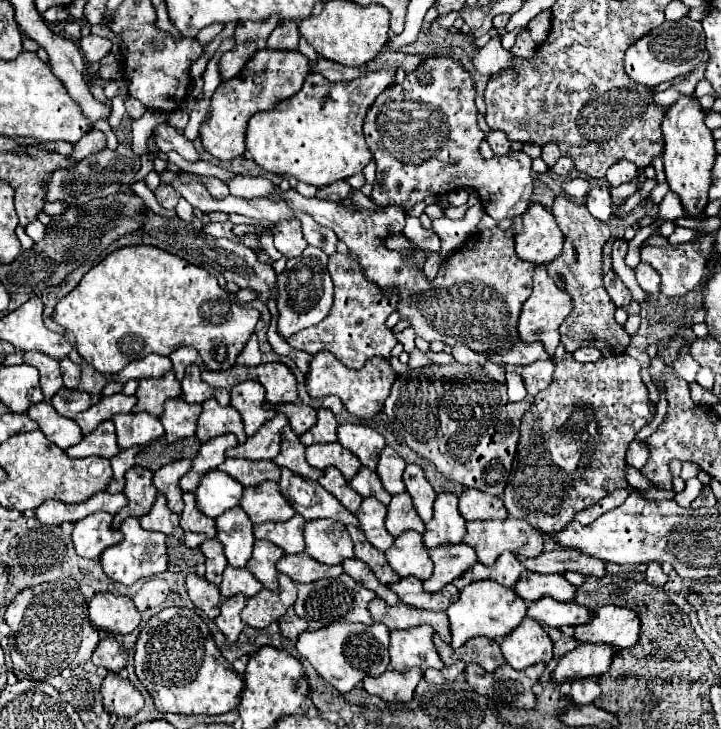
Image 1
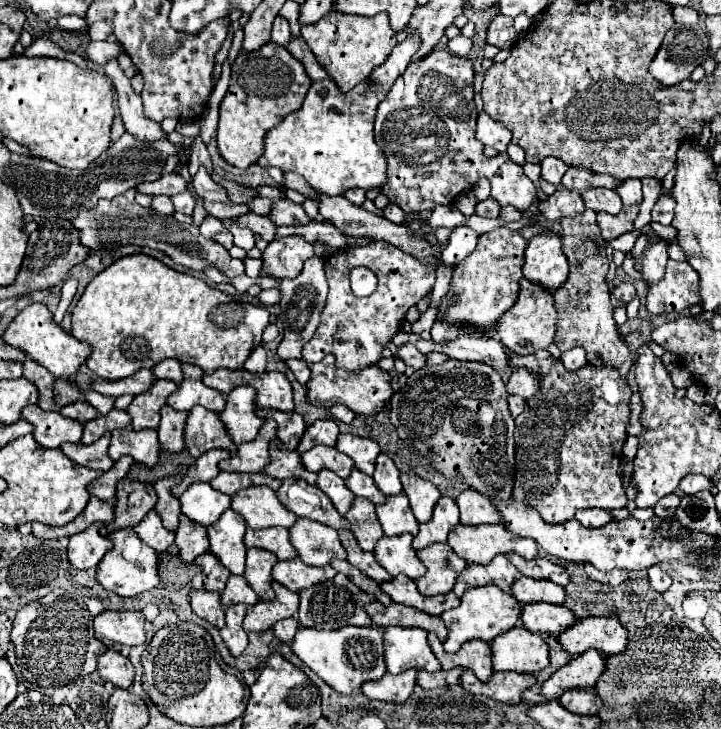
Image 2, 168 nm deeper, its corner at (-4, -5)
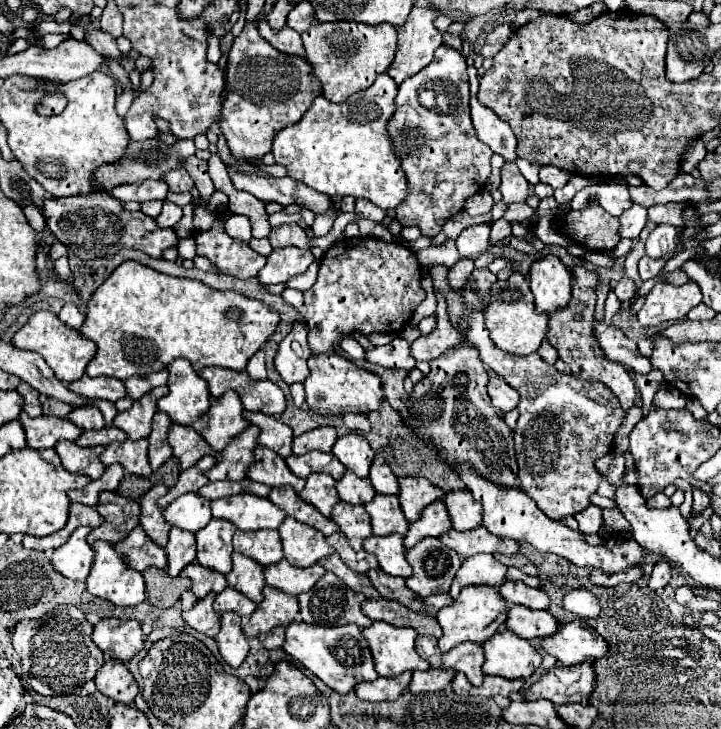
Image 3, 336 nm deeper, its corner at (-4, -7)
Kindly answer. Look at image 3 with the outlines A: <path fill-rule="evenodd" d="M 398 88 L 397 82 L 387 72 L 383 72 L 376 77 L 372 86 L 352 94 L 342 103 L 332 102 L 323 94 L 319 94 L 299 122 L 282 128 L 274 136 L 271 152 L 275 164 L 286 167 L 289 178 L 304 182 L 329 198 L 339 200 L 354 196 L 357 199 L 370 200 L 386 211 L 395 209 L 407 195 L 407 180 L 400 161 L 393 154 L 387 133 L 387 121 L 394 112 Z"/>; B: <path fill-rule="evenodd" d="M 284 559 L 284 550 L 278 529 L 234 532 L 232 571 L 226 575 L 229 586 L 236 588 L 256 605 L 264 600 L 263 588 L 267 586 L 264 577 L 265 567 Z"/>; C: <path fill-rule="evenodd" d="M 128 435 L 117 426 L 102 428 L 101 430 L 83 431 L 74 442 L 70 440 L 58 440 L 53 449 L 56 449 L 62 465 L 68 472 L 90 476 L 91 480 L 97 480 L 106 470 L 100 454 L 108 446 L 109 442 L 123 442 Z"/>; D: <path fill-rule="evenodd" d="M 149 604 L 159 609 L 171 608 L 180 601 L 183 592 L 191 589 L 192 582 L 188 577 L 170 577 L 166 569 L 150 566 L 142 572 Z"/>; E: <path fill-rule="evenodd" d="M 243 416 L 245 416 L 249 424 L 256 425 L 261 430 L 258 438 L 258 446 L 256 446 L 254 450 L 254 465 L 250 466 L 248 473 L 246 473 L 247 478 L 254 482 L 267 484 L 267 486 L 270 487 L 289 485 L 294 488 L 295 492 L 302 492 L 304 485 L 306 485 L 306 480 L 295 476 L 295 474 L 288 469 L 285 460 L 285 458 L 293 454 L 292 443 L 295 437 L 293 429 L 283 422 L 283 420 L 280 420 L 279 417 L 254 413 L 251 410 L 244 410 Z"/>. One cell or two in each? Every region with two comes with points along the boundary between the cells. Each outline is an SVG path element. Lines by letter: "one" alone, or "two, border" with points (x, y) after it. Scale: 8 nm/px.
A: one
B: two, border (233, 552), (238, 551), (248, 555), (264, 567)
C: two, border (75, 440), (81, 446), (99, 444), (105, 446)
D: one
E: two, border (258, 445), (261, 444), (272, 449), (284, 459)

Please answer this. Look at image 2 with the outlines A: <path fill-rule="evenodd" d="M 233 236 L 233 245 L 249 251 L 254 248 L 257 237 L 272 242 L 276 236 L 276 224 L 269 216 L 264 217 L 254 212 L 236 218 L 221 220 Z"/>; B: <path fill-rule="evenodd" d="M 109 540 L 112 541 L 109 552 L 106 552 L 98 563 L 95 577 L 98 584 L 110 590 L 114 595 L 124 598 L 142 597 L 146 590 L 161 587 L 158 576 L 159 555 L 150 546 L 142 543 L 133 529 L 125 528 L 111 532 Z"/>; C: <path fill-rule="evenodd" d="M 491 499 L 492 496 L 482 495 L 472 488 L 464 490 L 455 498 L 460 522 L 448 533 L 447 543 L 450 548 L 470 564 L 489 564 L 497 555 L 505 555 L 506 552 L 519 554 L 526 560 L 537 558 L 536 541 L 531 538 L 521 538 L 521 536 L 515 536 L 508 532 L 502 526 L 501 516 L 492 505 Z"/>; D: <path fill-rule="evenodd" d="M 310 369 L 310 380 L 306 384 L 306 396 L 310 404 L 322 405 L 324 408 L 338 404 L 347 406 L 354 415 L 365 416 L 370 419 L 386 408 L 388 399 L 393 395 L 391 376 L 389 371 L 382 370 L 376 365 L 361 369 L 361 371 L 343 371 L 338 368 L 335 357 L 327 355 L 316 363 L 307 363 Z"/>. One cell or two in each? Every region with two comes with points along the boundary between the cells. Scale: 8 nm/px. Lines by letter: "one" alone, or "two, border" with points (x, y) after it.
A: two, border (235, 218), (234, 220), (240, 226), (247, 227), (256, 237)
B: one
C: two, border (500, 522), (477, 525), (459, 523)
D: one

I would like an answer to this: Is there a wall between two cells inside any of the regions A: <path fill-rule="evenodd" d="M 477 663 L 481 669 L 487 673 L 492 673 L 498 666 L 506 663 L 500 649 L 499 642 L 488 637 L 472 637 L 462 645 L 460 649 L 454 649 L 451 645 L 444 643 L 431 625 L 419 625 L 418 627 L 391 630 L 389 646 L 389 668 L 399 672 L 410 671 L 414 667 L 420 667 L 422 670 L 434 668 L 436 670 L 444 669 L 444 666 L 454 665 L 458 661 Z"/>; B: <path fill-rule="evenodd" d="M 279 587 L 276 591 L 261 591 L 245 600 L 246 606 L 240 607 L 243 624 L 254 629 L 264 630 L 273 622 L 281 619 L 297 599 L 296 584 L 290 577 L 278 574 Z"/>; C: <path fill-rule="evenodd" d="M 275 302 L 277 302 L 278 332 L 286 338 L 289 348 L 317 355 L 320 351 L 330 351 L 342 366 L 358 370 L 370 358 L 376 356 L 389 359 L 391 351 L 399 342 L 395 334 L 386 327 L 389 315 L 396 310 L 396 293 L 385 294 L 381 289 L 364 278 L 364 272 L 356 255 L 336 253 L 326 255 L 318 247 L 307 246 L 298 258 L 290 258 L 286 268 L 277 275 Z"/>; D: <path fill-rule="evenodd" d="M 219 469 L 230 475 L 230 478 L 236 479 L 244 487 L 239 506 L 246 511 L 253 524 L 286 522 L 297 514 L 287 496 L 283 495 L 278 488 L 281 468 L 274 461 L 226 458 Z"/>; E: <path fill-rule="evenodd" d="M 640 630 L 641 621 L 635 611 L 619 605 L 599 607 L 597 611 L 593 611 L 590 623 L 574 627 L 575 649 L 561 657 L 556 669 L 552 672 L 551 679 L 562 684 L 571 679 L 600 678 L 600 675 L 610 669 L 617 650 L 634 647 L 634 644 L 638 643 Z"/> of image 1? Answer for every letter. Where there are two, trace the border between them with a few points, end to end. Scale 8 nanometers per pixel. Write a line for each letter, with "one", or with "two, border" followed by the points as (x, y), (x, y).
A: two, border (435, 634), (432, 637), (432, 642), (437, 654), (445, 665)
B: one
C: two, border (329, 256), (326, 268), (333, 287), (329, 311), (312, 326), (286, 338)
D: two, border (277, 482), (274, 480), (264, 480), (254, 486), (246, 486), (244, 488)
E: two, border (576, 643), (609, 643), (617, 649)

